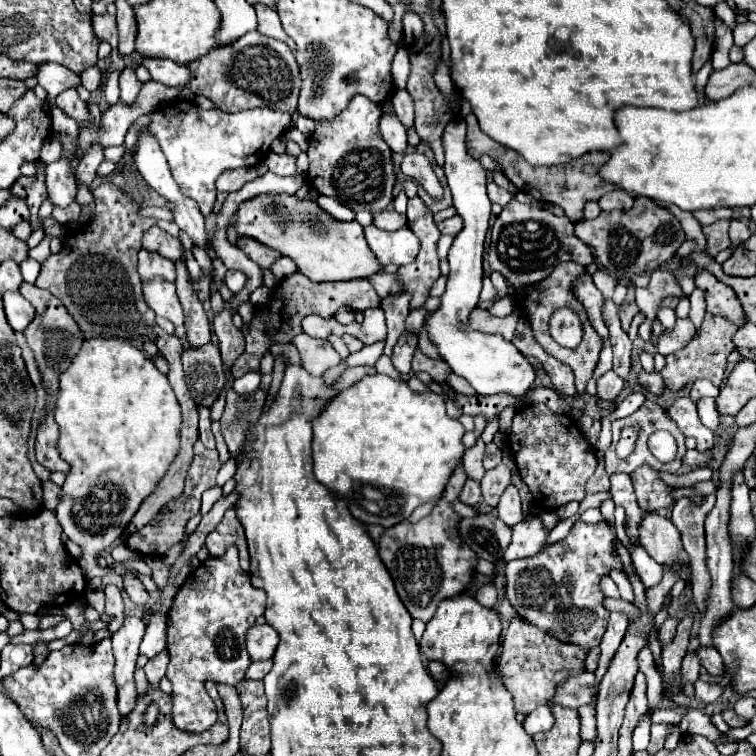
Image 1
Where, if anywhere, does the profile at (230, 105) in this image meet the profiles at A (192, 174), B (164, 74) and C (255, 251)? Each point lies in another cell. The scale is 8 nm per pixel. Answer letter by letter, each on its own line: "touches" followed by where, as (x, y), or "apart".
A: touches (253, 108)
B: touches (189, 76)
C: apart

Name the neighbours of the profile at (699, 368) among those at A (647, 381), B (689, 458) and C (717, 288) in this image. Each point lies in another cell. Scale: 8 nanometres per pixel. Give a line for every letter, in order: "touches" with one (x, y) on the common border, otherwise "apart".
A: touches (662, 379)
B: apart
C: touches (724, 317)

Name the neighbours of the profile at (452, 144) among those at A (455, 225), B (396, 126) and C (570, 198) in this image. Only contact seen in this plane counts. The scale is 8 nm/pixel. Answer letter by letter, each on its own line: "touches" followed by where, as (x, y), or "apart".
A: touches (462, 223)
B: apart
C: touches (465, 142)

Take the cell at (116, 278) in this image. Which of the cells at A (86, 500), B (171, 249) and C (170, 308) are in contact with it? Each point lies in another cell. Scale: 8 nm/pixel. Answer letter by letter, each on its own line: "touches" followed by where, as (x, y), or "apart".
A: touches (175, 456)
B: touches (145, 232)
C: touches (145, 300)

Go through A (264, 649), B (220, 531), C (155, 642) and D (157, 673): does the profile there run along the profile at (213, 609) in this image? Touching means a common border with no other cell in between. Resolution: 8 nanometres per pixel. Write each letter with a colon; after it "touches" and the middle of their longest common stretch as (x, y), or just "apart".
A: touches (245, 642)
B: touches (225, 552)
C: touches (166, 634)
D: touches (168, 663)

